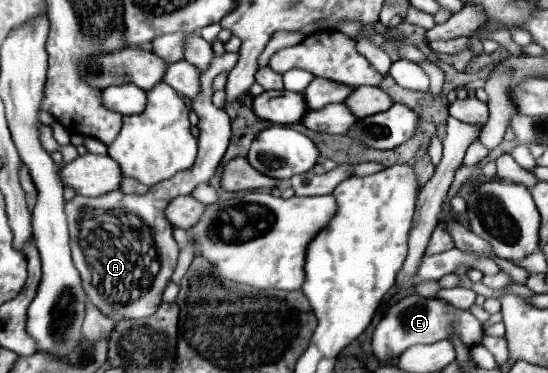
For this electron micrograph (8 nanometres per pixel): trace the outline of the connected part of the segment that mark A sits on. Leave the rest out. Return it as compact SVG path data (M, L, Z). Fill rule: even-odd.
M221 54L215 56L207 70L201 72L201 92L191 98L191 108L199 116L199 154L193 168L185 172L177 172L177 176L151 186L145 194L123 194L123 192L107 192L105 196L75 196L65 204L65 214L71 230L71 252L73 264L81 274L83 288L89 300L111 320L123 318L147 318L155 314L159 308L161 294L177 266L179 246L173 238L173 226L165 218L165 206L179 194L191 194L191 190L207 182L231 138L231 124L225 110L213 106L213 78L227 68L233 68L237 62L237 54Z

